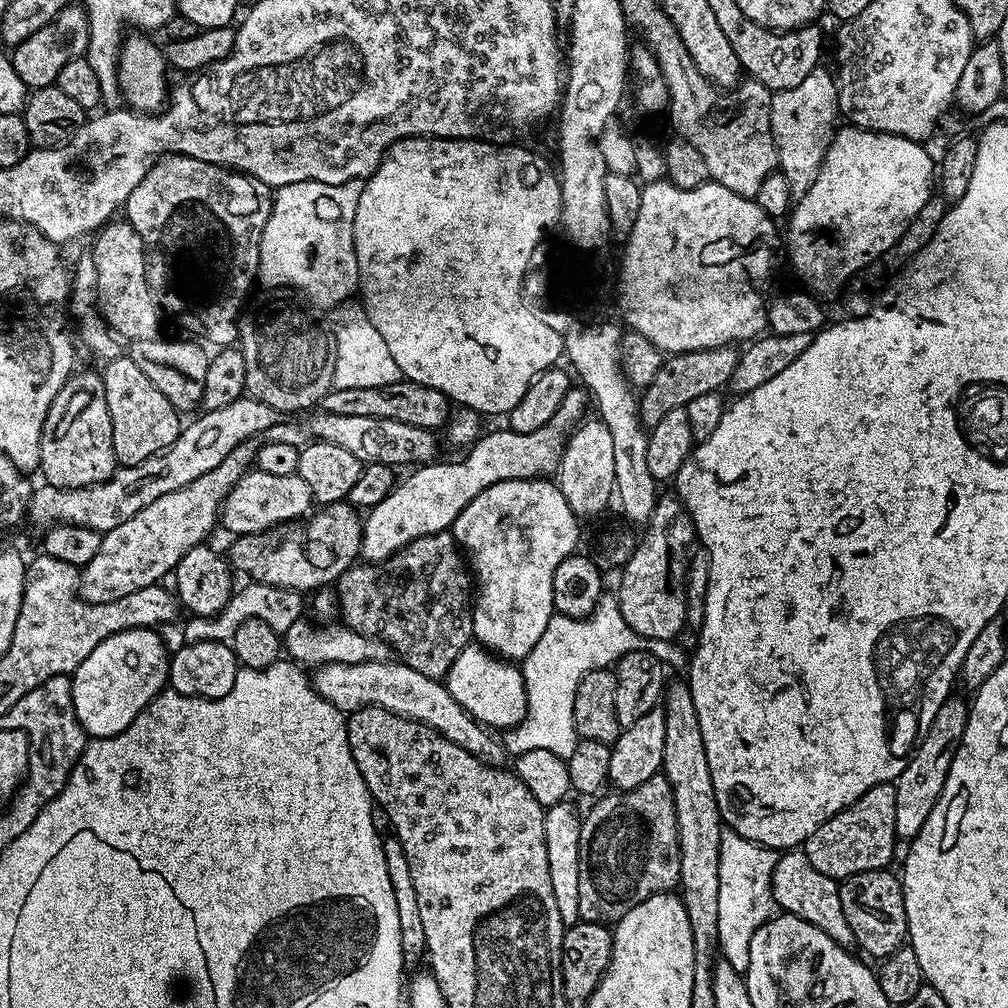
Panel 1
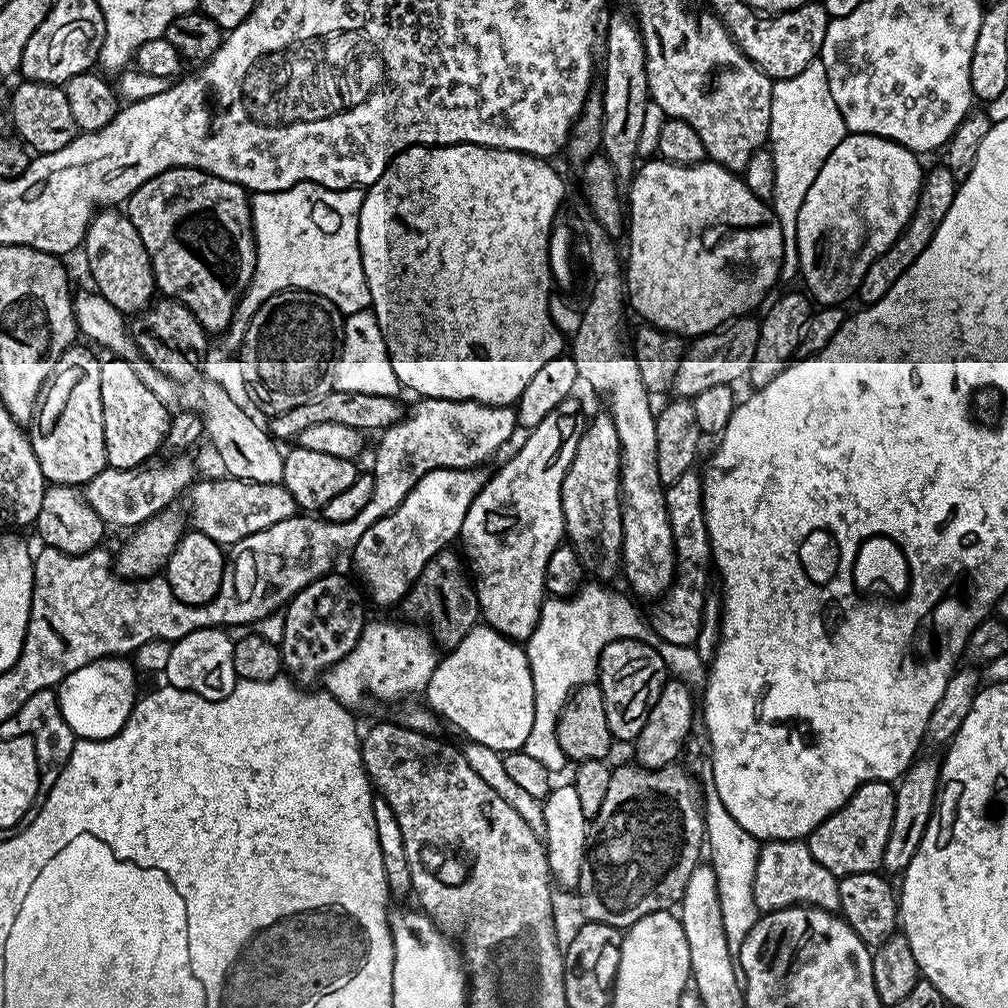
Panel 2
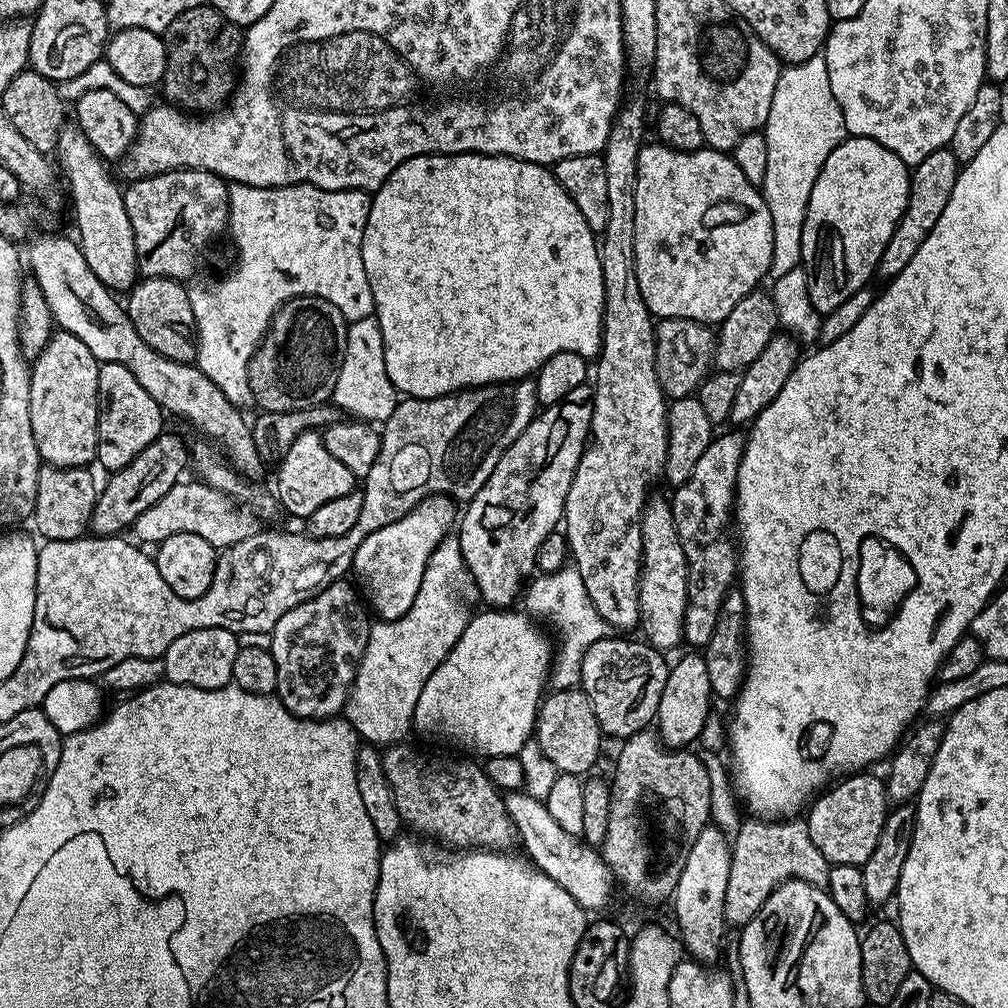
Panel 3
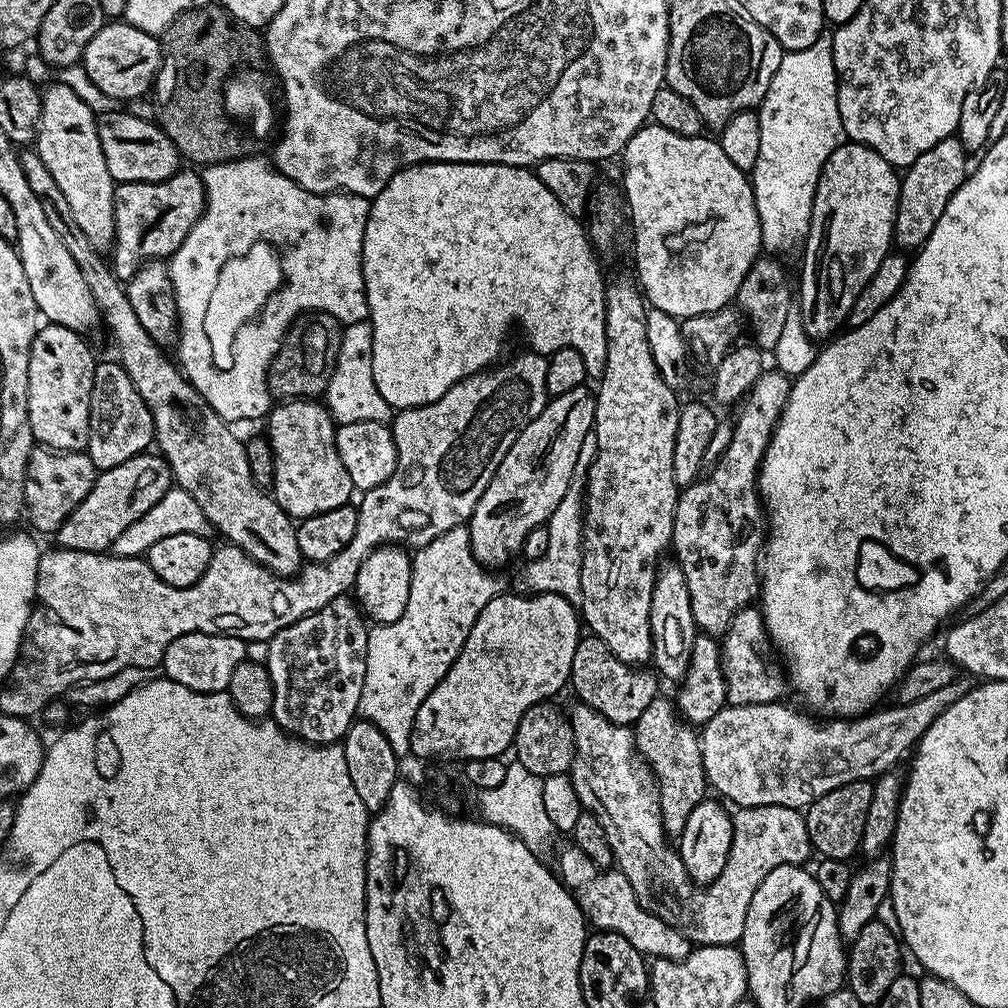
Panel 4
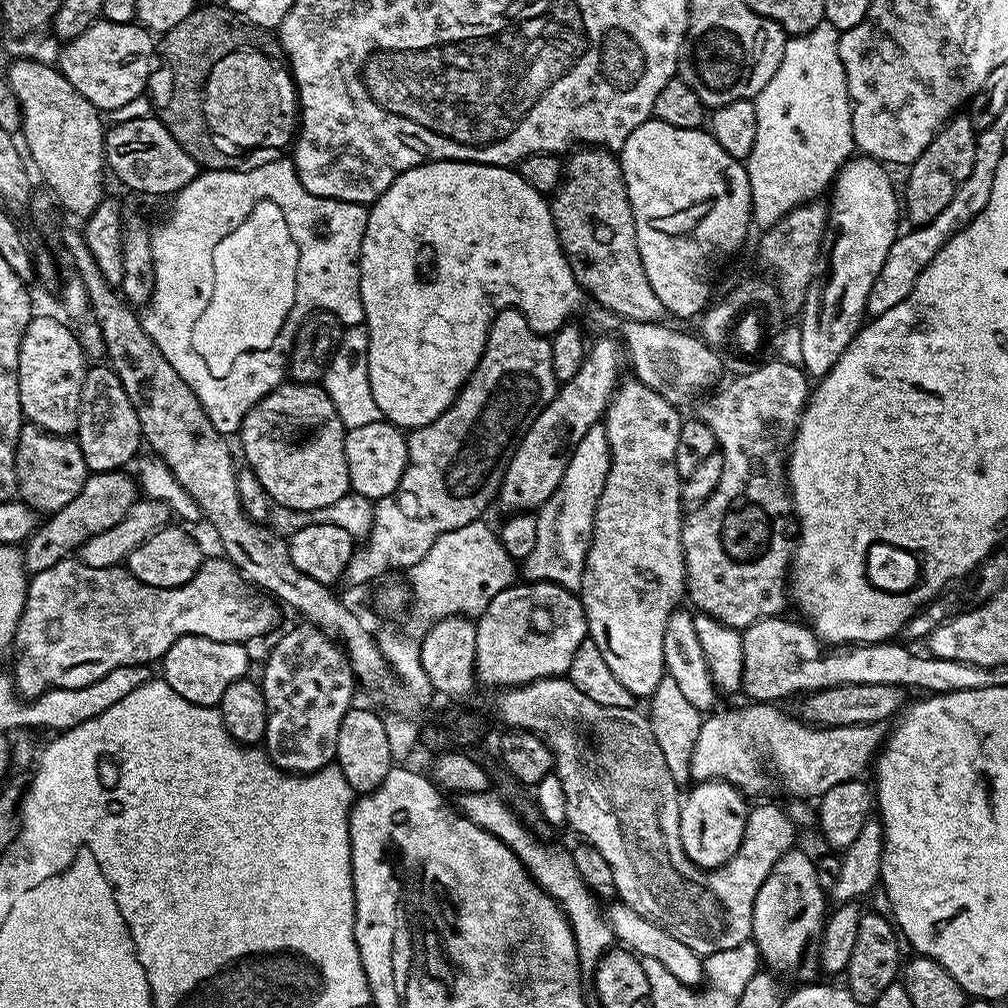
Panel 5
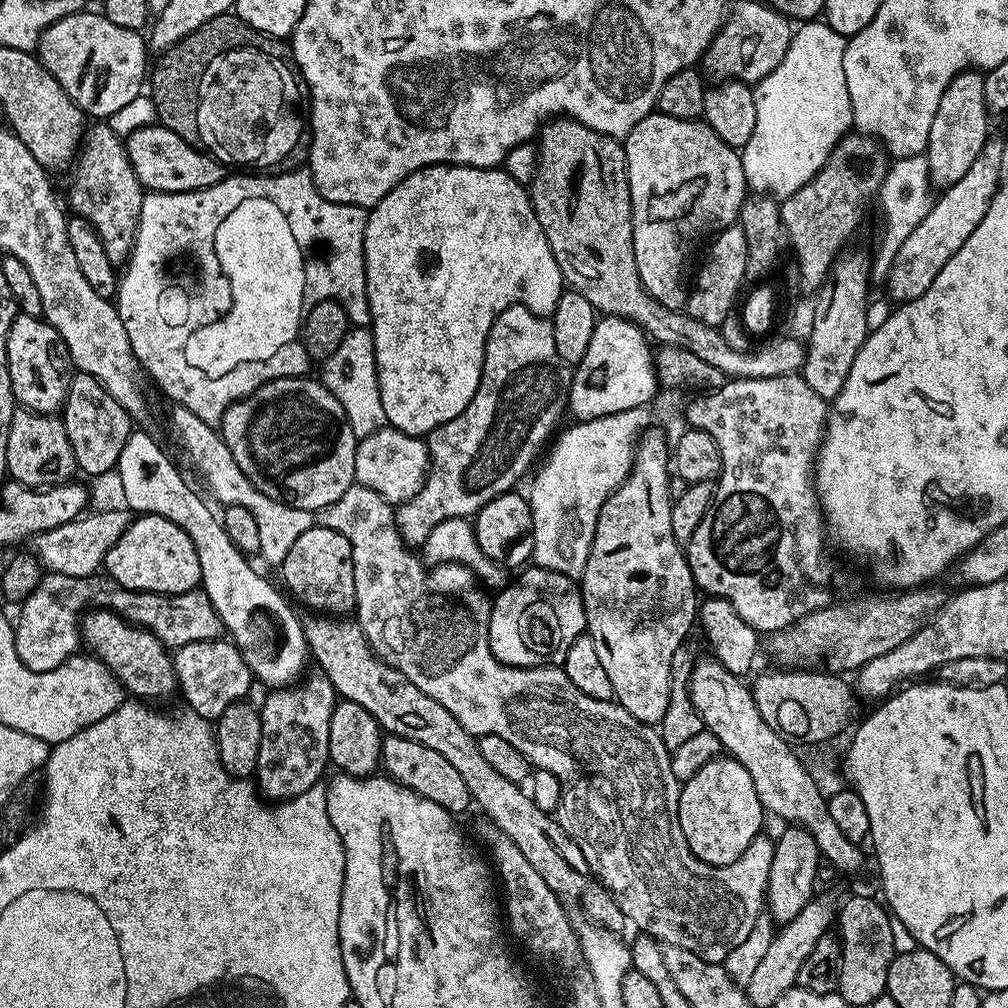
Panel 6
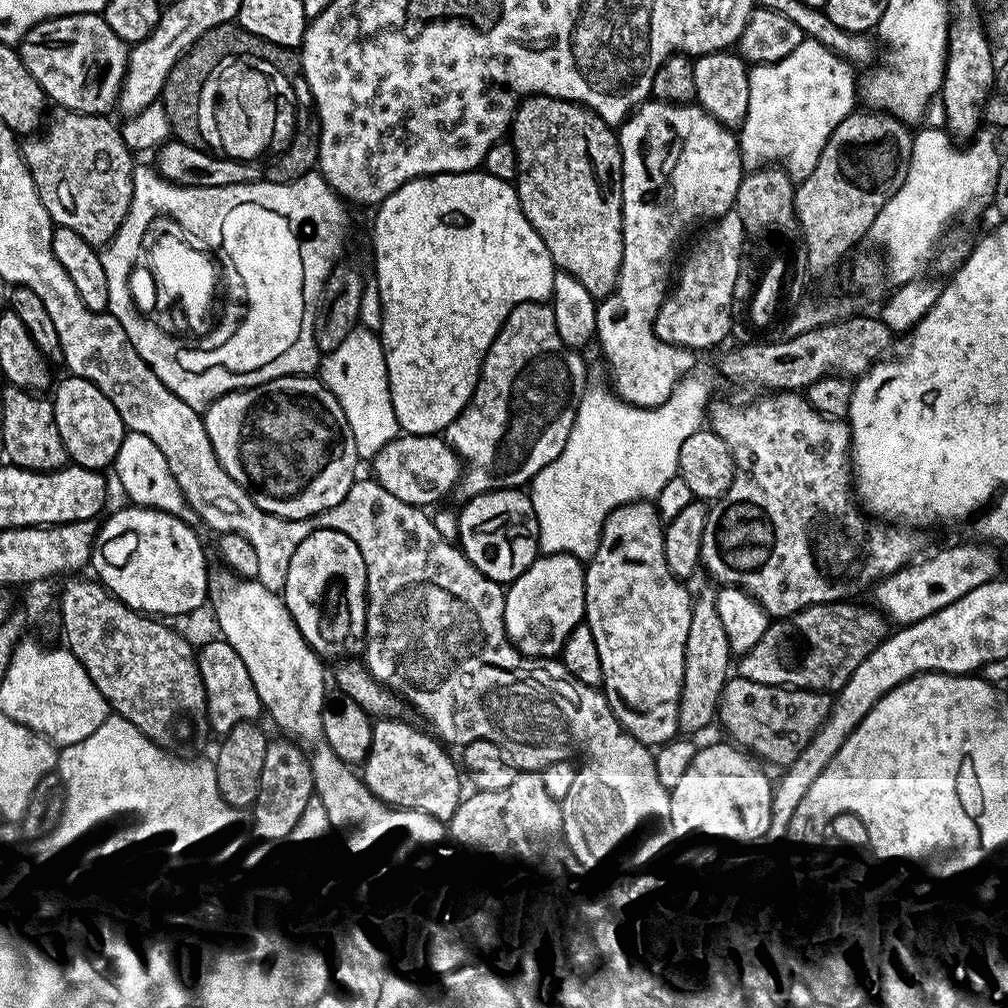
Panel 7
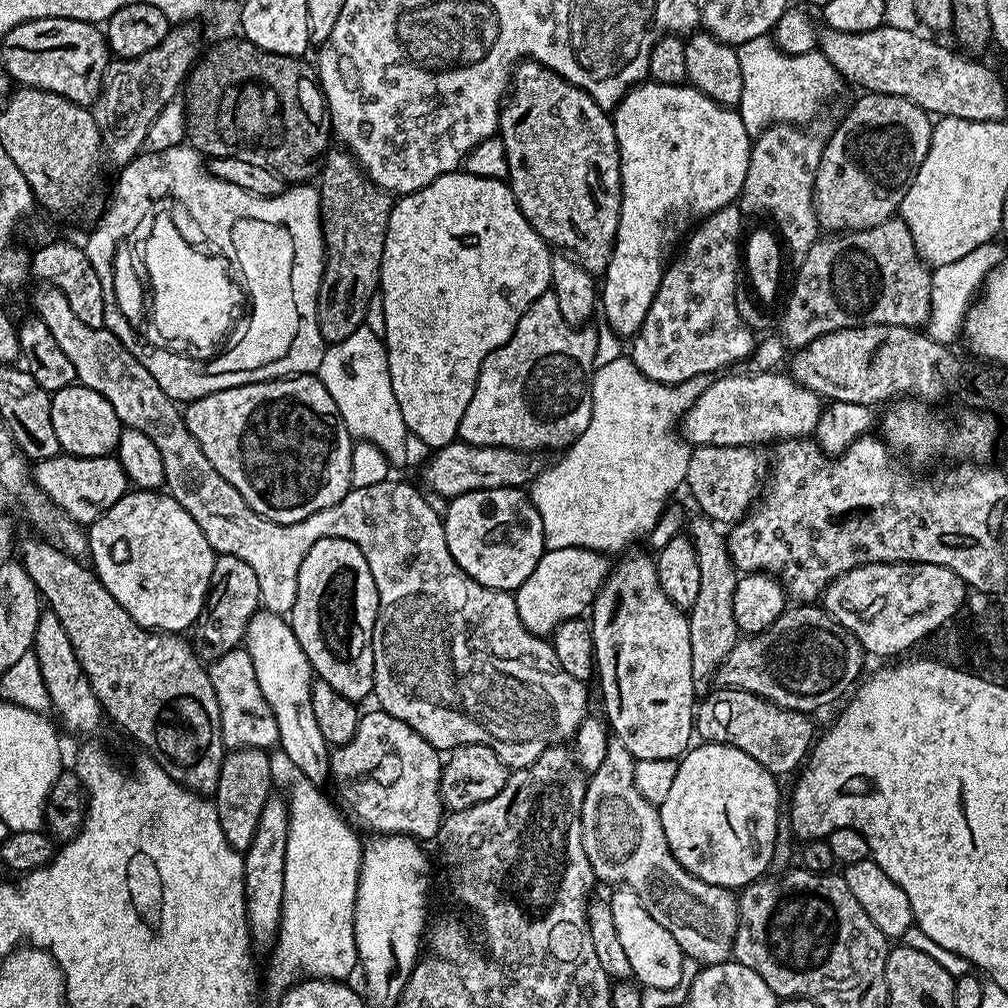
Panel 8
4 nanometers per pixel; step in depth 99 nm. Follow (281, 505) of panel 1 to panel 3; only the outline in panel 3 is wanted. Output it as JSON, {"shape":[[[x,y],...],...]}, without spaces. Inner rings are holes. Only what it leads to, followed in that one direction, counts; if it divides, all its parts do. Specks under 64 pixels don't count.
{"shape":[[[193,478],[189,484],[179,482],[169,490],[168,494],[163,495],[158,502],[150,506],[137,518],[134,523],[134,531],[136,530],[137,536],[135,539],[145,545],[159,545],[160,541],[170,538],[170,534],[198,534],[198,538],[206,538],[206,542],[210,542],[217,550],[223,550],[253,536],[258,530],[256,523],[258,523],[257,517],[247,507],[241,506],[225,492],[214,490],[209,484]]]}

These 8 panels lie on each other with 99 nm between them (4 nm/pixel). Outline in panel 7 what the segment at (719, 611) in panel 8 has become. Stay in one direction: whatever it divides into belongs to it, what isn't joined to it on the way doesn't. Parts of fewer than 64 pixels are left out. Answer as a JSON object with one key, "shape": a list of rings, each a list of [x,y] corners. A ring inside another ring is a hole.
{"shape":[[[716,588],[695,589],[690,614],[690,634],[686,634],[686,654],[682,674],[682,692],[678,702],[677,729],[684,734],[700,732],[708,723],[715,721],[720,706],[720,691],[730,678],[728,667],[734,664],[730,642],[726,642],[726,630],[718,618]]]}

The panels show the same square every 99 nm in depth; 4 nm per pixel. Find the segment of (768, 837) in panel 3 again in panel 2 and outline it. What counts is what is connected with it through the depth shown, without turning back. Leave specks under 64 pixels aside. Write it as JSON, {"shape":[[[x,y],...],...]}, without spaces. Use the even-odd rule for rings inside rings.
{"shape":[[[770,840],[760,849],[753,884],[754,902],[760,914],[793,906],[811,906],[830,914],[839,913],[839,885],[838,877],[826,870],[826,866],[822,866],[814,854],[810,854],[807,843],[798,840]]]}

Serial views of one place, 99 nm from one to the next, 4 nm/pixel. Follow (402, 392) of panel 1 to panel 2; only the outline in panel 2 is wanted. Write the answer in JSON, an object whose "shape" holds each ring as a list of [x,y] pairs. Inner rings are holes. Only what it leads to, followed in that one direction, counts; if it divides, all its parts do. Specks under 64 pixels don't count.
{"shape":[[[333,390],[322,394],[322,398],[314,398],[314,402],[306,402],[306,406],[294,406],[294,410],[275,413],[268,421],[267,431],[272,433],[273,440],[285,442],[284,440],[295,441],[302,430],[307,430],[309,426],[319,426],[322,422],[338,422],[341,426],[354,426],[361,430],[369,430],[368,428],[383,430],[394,427],[398,421],[404,419],[406,408],[403,408],[400,402],[395,396]]]}

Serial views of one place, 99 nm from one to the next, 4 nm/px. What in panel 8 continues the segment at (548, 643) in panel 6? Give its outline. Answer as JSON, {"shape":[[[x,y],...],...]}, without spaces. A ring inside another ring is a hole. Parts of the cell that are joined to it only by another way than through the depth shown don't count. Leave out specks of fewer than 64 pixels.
{"shape":[[[585,548],[547,549],[540,557],[538,566],[534,566],[530,578],[526,578],[526,582],[522,582],[522,586],[514,593],[518,606],[518,618],[522,618],[522,626],[526,626],[526,630],[530,630],[535,636],[548,638],[551,637],[556,625],[583,617],[591,609],[592,600],[598,594],[598,590],[608,579],[610,571],[610,560],[608,559],[609,557],[603,552]]]}

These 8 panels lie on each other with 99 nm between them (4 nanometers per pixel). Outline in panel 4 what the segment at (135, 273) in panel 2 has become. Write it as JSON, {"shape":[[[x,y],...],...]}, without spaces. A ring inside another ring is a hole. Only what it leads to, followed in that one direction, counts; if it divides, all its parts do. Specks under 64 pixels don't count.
{"shape":[[[49,83],[40,94],[40,126],[36,129],[34,151],[42,158],[42,163],[50,174],[54,174],[54,182],[58,182],[58,190],[66,197],[66,203],[70,206],[74,219],[78,222],[90,241],[94,250],[104,254],[116,243],[116,227],[114,226],[114,190],[116,184],[106,168],[106,160],[103,158],[102,145],[99,142],[99,126],[97,113],[86,102],[78,98],[68,86]]]}

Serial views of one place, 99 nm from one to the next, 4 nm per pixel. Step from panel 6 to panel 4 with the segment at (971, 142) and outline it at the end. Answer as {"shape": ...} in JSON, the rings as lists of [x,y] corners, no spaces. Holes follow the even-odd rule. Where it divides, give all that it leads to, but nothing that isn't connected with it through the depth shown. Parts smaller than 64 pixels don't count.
{"shape":[[[947,136],[938,142],[938,146],[930,146],[930,150],[926,150],[926,154],[922,154],[922,158],[918,158],[903,173],[892,231],[897,249],[918,250],[930,238],[930,234],[934,234],[934,226],[938,226],[938,218],[942,218],[946,202],[954,198],[970,175],[968,160],[970,156],[964,151],[962,142],[955,136]]]}

